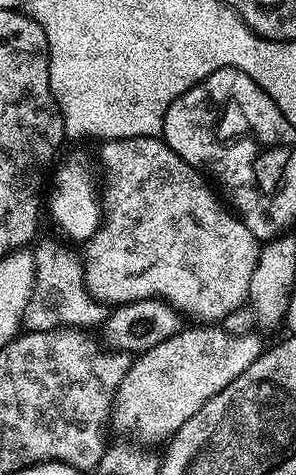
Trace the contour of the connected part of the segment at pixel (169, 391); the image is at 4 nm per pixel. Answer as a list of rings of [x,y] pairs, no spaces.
[[[196,324],[191,328],[193,330],[181,328],[177,334],[170,336],[170,340],[162,340],[162,344],[154,344],[154,348],[133,357],[132,366],[126,372],[112,402],[110,415],[111,429],[113,427],[118,433],[125,434],[128,437],[125,439],[141,444],[140,442],[163,443],[171,438],[178,432],[178,428],[182,428],[182,424],[186,424],[186,420],[190,420],[190,416],[194,416],[194,412],[198,412],[198,408],[202,408],[202,404],[206,404],[206,400],[210,400],[210,396],[222,392],[230,380],[242,376],[242,372],[246,372],[246,368],[250,368],[250,364],[254,364],[254,360],[262,353],[259,333],[230,336],[212,324]]]

